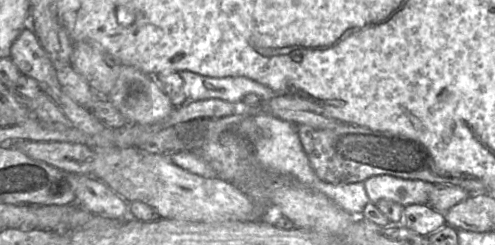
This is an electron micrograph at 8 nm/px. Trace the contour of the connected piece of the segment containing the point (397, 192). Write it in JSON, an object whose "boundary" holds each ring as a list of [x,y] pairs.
{"boundary":[[[374,175],[363,181],[364,189],[371,203],[381,199],[400,205],[427,204],[434,184],[422,180],[398,178],[391,175]]]}

